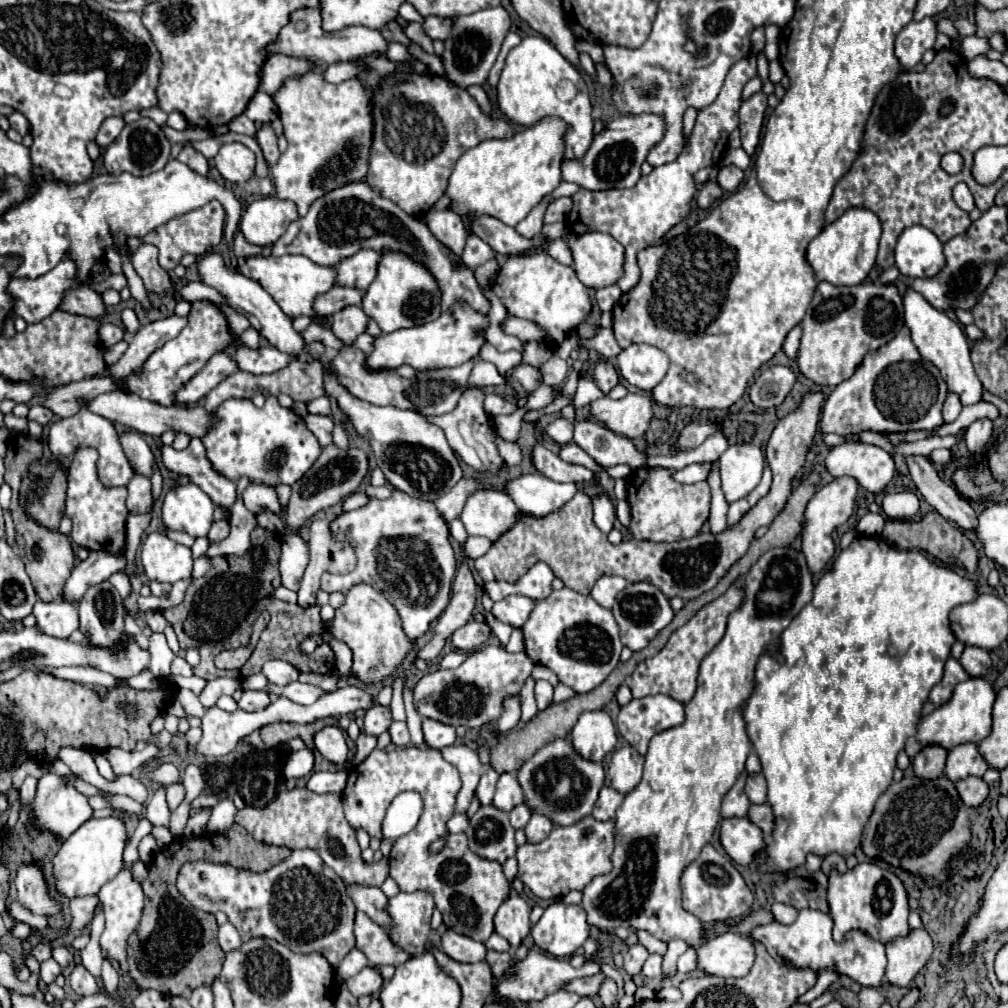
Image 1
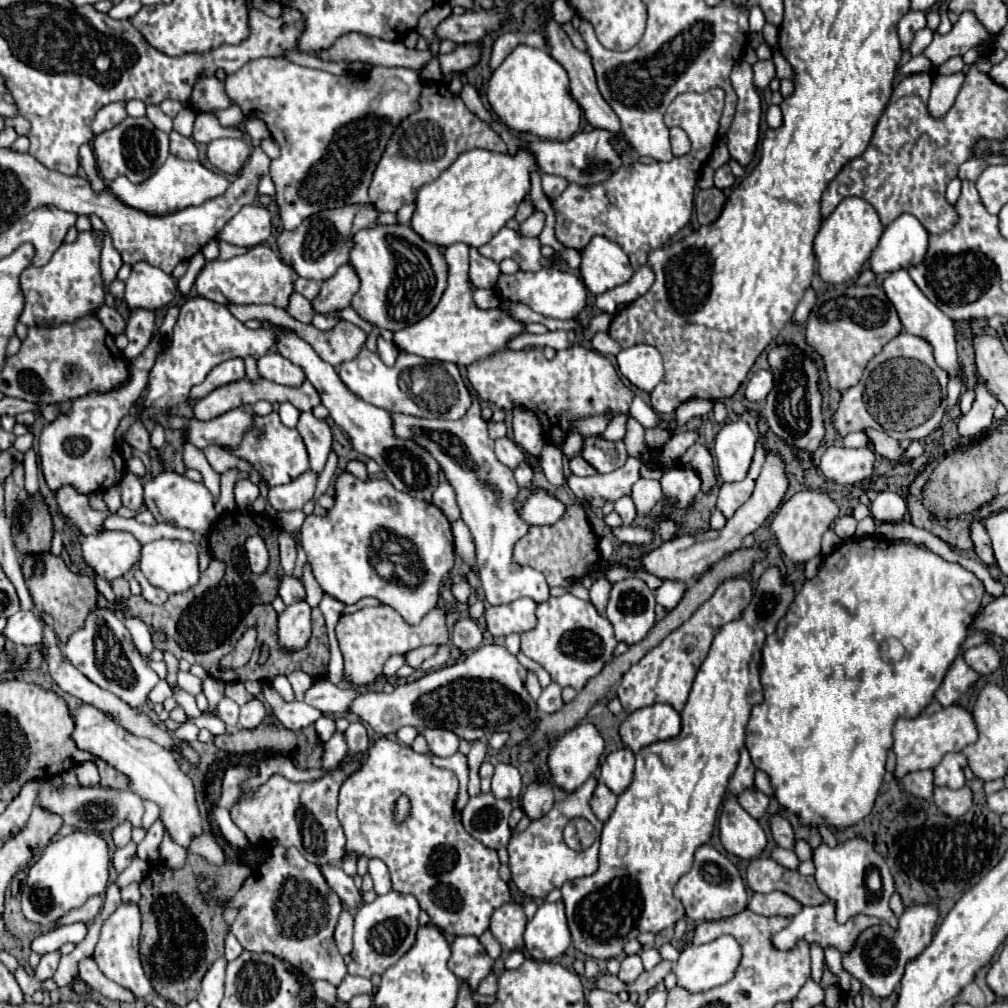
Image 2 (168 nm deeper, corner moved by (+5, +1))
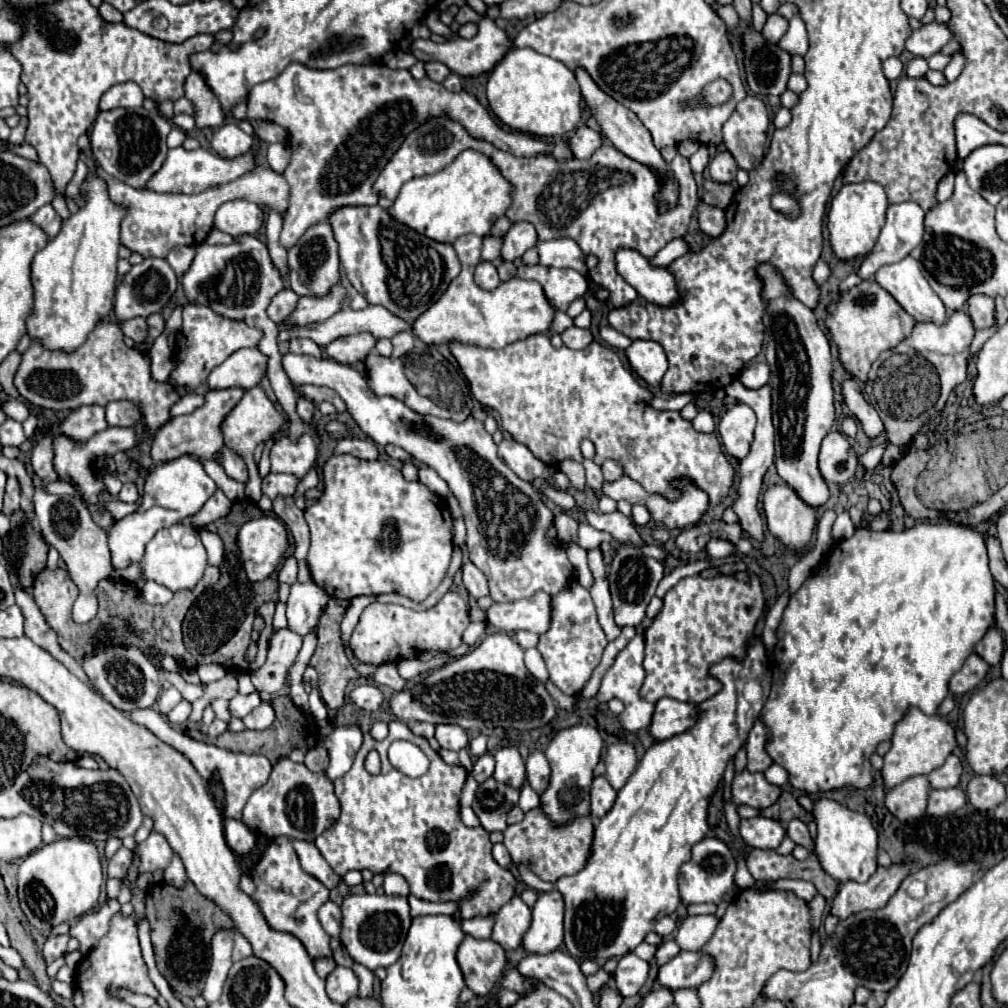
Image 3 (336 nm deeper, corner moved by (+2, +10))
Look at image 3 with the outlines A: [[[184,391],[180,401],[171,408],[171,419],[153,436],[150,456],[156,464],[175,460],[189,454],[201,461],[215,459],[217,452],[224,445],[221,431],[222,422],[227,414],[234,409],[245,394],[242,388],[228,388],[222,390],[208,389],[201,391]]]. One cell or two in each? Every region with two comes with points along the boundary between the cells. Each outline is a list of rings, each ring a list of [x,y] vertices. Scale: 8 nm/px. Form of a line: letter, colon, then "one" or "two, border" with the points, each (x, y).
A: two, border (205, 392), (203, 404), (188, 414), (180, 414), (171, 418)

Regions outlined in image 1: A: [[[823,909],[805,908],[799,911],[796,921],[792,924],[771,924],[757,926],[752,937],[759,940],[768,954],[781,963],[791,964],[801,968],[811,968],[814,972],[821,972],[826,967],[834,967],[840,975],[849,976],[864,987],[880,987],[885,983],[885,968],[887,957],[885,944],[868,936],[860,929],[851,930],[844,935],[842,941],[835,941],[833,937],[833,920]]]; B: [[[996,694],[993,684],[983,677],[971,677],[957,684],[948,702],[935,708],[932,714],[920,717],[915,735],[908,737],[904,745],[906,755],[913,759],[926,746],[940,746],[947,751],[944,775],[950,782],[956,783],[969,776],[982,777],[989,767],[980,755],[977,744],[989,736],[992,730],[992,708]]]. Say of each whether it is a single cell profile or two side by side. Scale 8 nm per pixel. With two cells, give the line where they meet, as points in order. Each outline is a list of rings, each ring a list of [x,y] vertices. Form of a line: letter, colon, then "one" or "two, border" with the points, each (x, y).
A: one
B: two, border (976, 745), (973, 742), (960, 743), (947, 751)

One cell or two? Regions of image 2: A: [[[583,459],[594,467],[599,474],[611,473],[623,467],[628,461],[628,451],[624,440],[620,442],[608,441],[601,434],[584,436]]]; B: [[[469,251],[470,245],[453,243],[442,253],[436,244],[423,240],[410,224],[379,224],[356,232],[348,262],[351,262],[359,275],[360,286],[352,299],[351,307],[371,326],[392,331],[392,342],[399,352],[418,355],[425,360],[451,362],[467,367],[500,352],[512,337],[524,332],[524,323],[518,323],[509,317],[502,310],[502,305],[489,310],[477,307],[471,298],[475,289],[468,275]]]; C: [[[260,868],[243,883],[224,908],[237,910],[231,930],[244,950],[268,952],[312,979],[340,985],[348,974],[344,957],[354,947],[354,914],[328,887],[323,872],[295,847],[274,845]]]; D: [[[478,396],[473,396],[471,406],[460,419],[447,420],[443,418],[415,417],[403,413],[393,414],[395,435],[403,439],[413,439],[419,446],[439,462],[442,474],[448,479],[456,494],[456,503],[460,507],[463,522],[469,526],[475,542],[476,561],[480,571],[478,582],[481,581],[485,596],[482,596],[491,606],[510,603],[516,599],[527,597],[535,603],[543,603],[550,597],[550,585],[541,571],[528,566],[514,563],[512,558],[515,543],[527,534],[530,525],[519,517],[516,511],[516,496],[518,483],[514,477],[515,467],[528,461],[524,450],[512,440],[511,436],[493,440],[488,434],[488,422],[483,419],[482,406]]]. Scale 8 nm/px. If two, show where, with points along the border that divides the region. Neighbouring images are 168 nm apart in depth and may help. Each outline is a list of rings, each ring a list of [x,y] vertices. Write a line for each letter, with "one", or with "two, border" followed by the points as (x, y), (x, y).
A: one
B: two, border (443, 253), (447, 265), (447, 285), (441, 298), (425, 316), (393, 332)
C: two, border (344, 908), (338, 917), (333, 932), (335, 946), (343, 955)
D: two, border (494, 440), (494, 455), (513, 470)

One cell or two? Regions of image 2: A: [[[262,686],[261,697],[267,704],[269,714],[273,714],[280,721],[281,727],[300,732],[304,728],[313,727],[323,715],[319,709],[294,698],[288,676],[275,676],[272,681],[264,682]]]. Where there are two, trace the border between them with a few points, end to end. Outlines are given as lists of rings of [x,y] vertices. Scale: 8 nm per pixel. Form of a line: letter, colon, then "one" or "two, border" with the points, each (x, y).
A: two, border (270, 681), (270, 684), (286, 700), (294, 699)

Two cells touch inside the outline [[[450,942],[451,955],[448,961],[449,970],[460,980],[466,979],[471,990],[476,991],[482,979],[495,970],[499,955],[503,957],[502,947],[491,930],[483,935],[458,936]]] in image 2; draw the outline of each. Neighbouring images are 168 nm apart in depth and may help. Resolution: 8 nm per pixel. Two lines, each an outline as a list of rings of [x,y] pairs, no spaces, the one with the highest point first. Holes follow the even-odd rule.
[[[486,930],[483,935],[478,938],[481,945],[487,950],[487,954],[491,956],[491,959],[494,959],[495,962],[497,962],[499,961],[499,955],[503,957],[502,947],[500,947],[499,942],[495,939],[493,934],[491,934],[491,930]]]
[[[458,936],[450,942],[451,955],[449,970],[460,980],[466,979],[471,990],[476,991],[482,979],[495,970],[496,962],[491,959],[479,938],[475,936]]]

